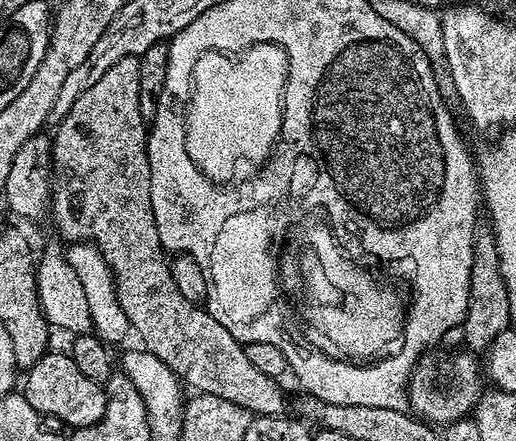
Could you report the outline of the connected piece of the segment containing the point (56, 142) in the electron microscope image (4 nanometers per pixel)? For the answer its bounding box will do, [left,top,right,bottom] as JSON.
[48,56,287,417]

